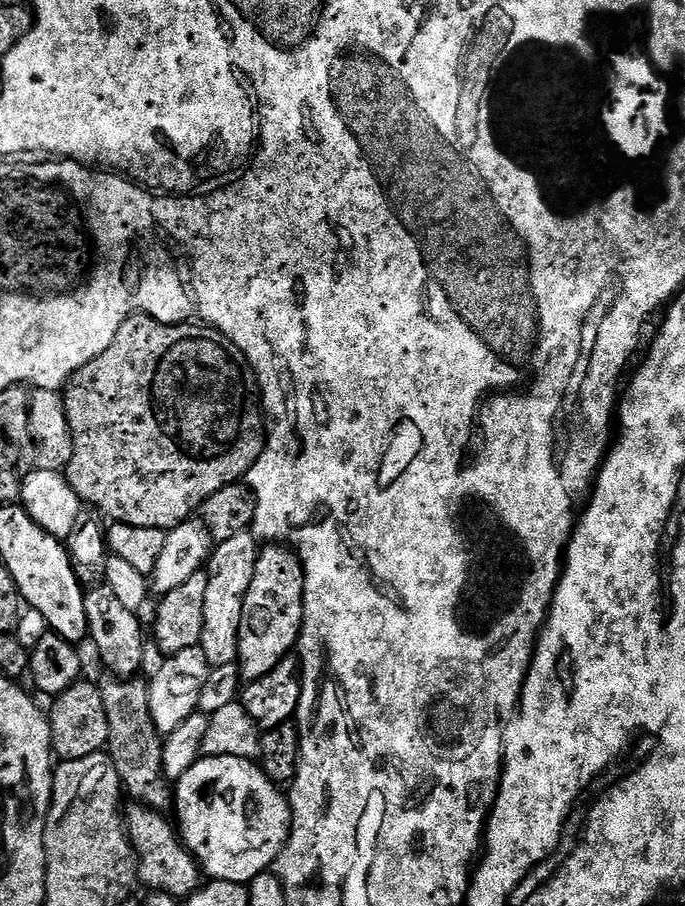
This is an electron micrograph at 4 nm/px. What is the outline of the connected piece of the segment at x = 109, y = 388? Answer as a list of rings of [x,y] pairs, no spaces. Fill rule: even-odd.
[[[143,314],[126,318],[118,334],[114,334],[114,342],[110,342],[110,346],[102,350],[102,354],[94,358],[94,362],[82,366],[68,379],[62,389],[62,395],[69,426],[73,430],[84,428],[84,440],[75,441],[72,457],[66,469],[68,485],[85,505],[93,504],[94,507],[100,508],[101,517],[109,516],[107,518],[109,521],[118,524],[171,530],[191,521],[199,513],[206,498],[210,498],[210,494],[218,494],[218,490],[222,490],[222,486],[227,484],[243,481],[254,466],[254,462],[258,462],[264,449],[266,417],[256,375],[252,373],[252,367],[249,366],[242,350],[238,350],[238,346],[234,346],[234,342],[226,339],[218,329],[209,328],[203,322],[163,324],[154,317]]]

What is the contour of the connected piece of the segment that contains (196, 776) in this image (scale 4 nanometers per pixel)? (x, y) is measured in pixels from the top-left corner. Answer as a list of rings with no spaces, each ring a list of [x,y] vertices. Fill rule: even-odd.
[[[204,756],[196,760],[194,766],[190,766],[190,770],[186,770],[186,774],[182,774],[180,780],[174,784],[174,815],[175,823],[178,825],[178,835],[184,841],[188,851],[200,861],[202,872],[205,877],[212,880],[225,880],[226,882],[234,882],[235,884],[243,884],[245,886],[251,884],[260,872],[267,872],[275,865],[278,854],[288,842],[288,832],[292,829],[292,809],[288,807],[287,795],[274,782],[270,782],[270,778],[266,778],[266,774],[261,770],[256,760],[247,760],[246,758],[234,758],[233,756]]]

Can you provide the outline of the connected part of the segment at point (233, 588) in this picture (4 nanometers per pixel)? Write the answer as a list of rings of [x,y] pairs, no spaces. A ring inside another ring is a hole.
[[[251,531],[234,534],[234,538],[219,541],[206,565],[206,610],[202,614],[202,638],[198,647],[206,654],[209,669],[237,663],[238,626],[242,622],[242,602],[254,578],[258,541]]]

